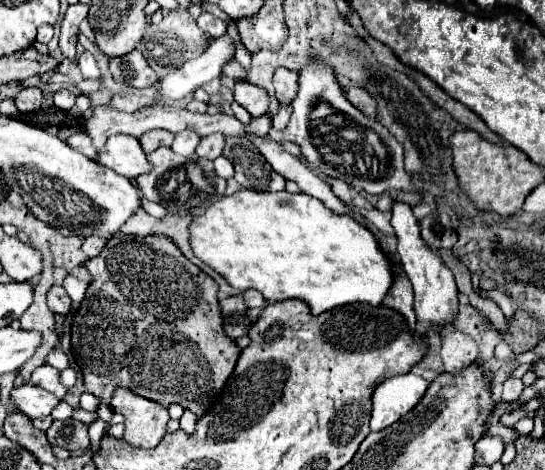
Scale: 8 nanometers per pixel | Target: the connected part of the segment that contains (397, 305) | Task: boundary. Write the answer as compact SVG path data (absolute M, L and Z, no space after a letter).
M400 271L400 273L396 275L396 283L392 285L390 295L386 295L384 305L386 305L388 309L394 309L394 311L398 311L400 315L404 315L410 333L414 331L414 327L416 327L416 317L414 317L414 307L412 307L412 285L410 285L410 281L406 279L404 271Z

